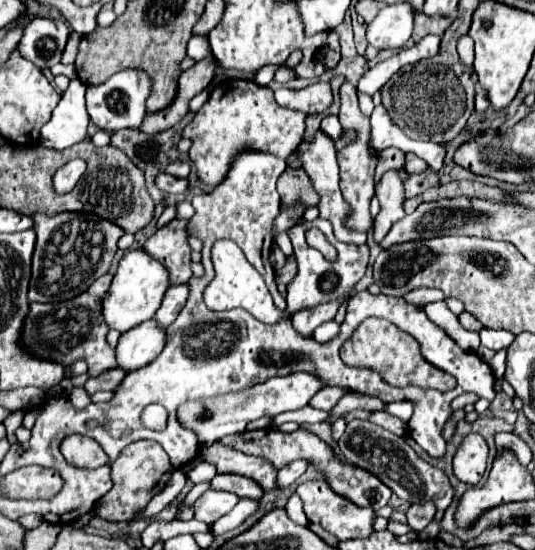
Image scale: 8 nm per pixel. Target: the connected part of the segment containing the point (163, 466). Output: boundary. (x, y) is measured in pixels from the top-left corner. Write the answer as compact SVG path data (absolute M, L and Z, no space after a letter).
M154 440L132 442L128 448L124 448L120 452L116 462L112 464L112 482L114 482L114 486L98 502L96 514L104 516L108 520L114 520L114 516L116 516L116 522L132 520L138 512L142 512L148 506L152 496L166 486L170 474L172 474L170 460L168 460L164 448L158 442L154 442Z

